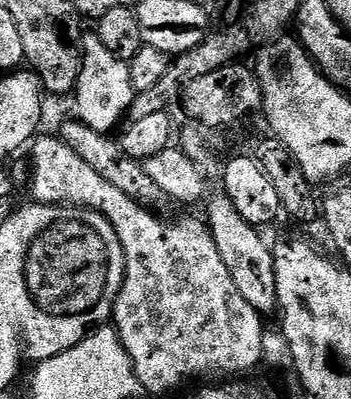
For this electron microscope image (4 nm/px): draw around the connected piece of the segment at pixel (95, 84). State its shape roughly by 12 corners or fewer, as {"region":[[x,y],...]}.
{"region":[[82,38],[77,116],[109,134],[129,114],[129,64]]}

